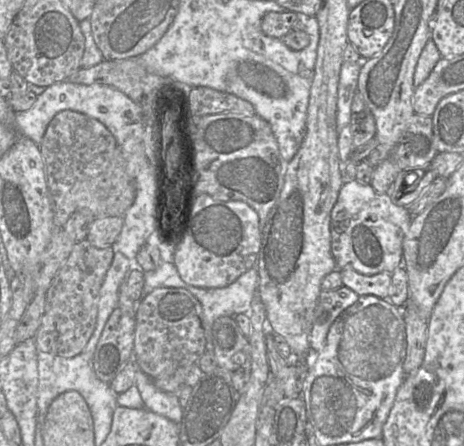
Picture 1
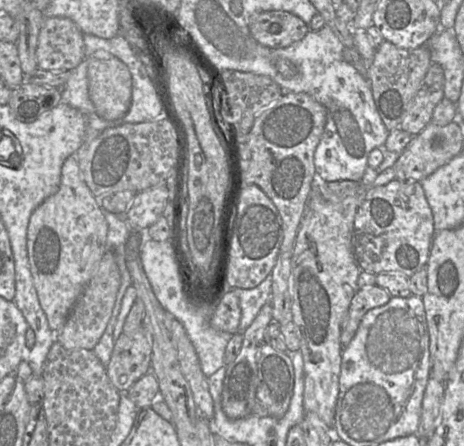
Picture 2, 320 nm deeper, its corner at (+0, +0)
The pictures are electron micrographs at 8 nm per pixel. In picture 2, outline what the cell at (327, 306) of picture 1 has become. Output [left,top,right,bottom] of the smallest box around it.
[340,285,391,348]

